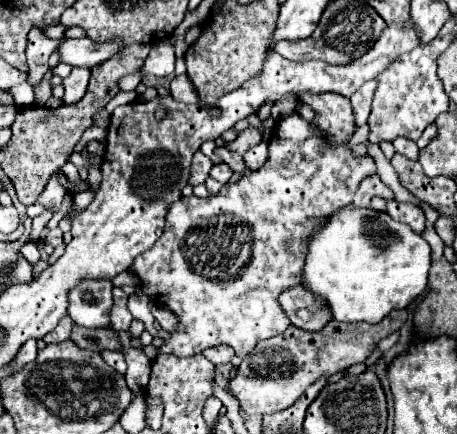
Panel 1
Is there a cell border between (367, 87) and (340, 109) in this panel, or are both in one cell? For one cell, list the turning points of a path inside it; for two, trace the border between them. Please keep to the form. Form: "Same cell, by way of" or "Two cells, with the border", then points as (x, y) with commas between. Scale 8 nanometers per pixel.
Two cells, with the border (350, 99), (354, 115), (354, 124), (357, 127)

